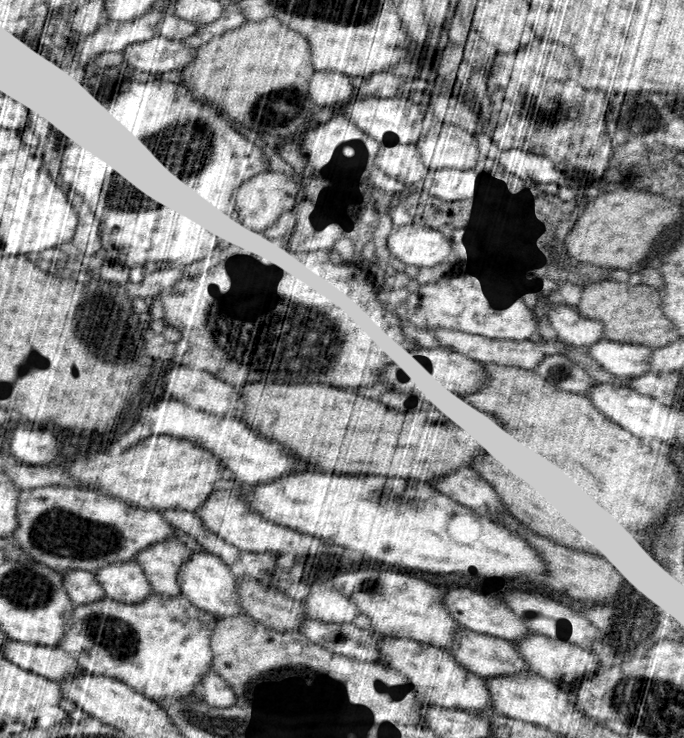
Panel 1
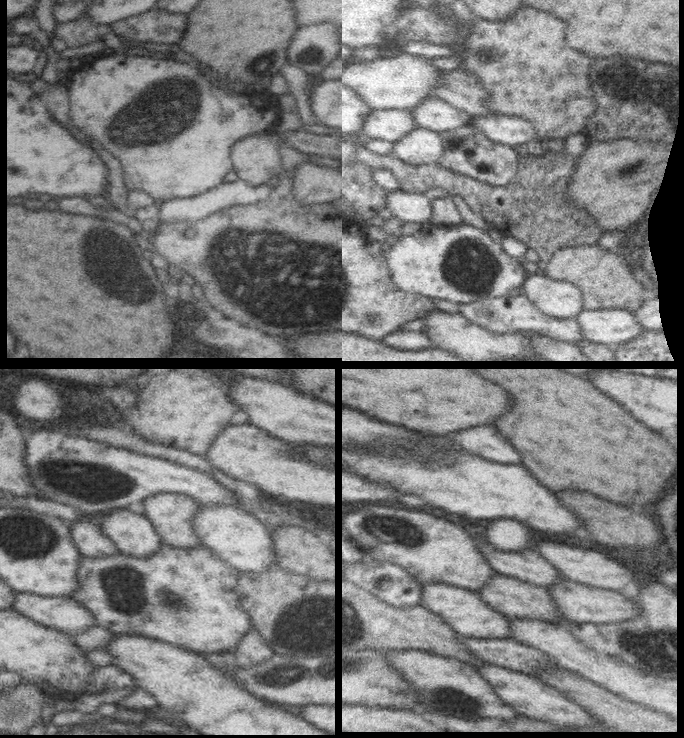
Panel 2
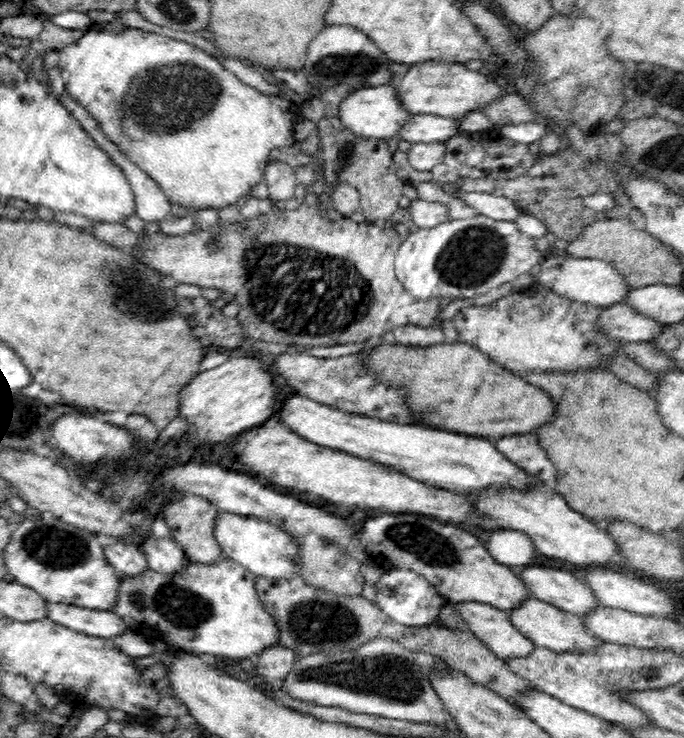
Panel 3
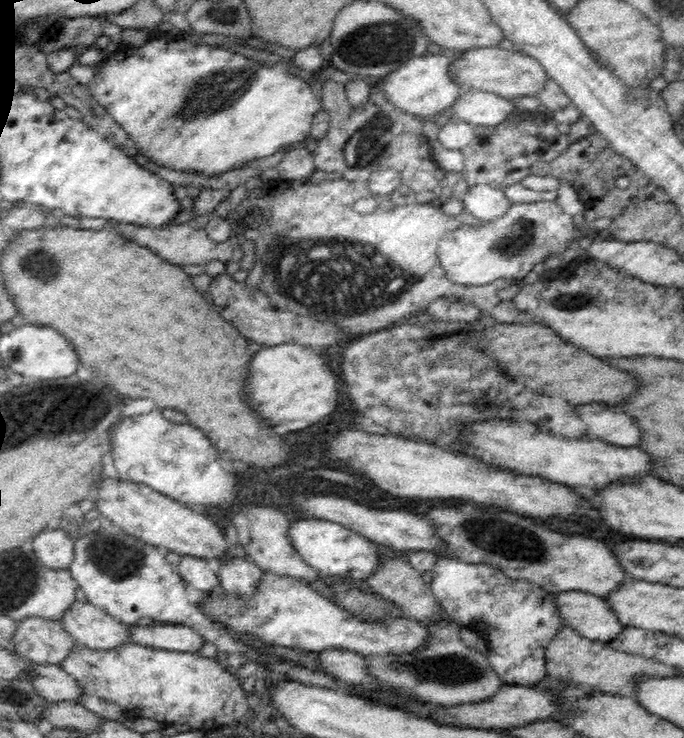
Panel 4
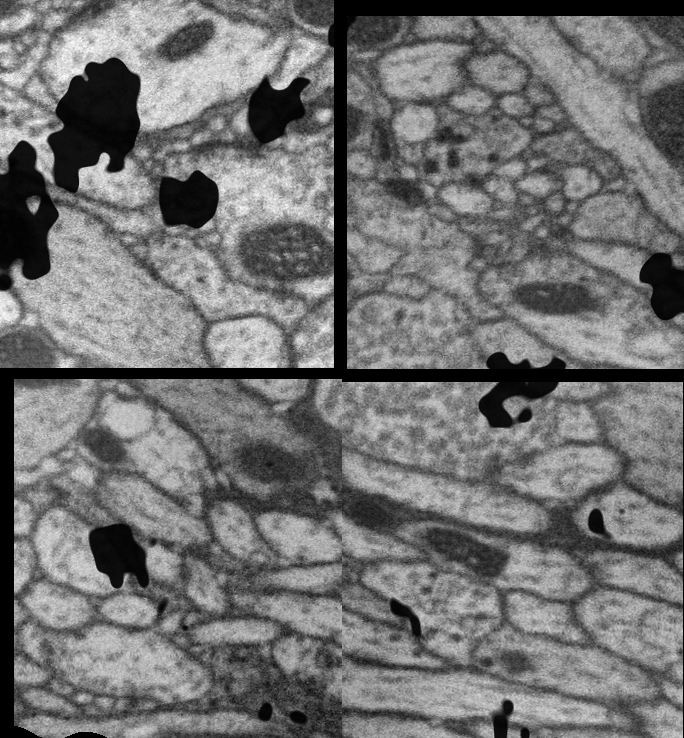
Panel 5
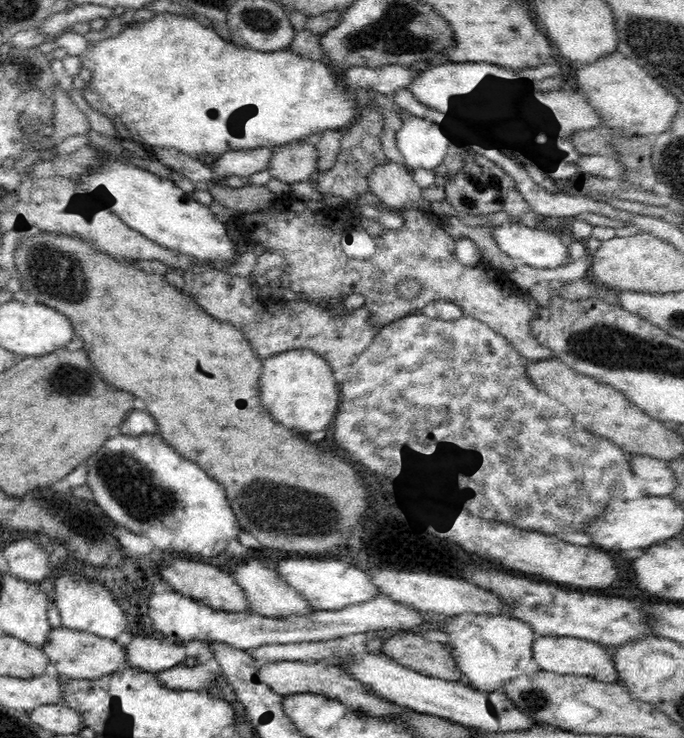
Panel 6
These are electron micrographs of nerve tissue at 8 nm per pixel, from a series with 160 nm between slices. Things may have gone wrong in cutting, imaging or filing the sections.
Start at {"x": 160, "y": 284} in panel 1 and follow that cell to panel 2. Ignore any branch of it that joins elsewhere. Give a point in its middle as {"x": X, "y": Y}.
{"x": 185, "y": 210}

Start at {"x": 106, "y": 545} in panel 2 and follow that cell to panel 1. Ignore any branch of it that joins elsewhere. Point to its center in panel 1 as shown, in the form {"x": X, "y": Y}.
{"x": 84, "y": 589}

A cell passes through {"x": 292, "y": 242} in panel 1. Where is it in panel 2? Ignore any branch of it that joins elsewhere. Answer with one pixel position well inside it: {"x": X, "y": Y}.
{"x": 314, "y": 184}

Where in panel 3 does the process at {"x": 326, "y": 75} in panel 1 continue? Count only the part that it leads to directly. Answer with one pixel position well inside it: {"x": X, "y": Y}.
{"x": 339, "y": 55}

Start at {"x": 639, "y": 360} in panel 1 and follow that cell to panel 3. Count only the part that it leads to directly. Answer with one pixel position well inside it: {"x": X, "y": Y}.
{"x": 665, "y": 305}

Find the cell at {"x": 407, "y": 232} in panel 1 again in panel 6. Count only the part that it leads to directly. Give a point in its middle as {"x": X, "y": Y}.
{"x": 535, "y": 248}

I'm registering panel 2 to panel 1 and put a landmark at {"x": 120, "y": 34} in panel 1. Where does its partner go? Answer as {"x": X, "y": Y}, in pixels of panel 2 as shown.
{"x": 91, "y": 16}

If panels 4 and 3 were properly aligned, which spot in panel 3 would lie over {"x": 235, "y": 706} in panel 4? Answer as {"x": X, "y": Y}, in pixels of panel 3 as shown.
{"x": 181, "y": 708}

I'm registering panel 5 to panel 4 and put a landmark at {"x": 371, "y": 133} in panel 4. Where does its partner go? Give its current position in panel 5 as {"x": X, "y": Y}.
{"x": 316, "y": 98}

